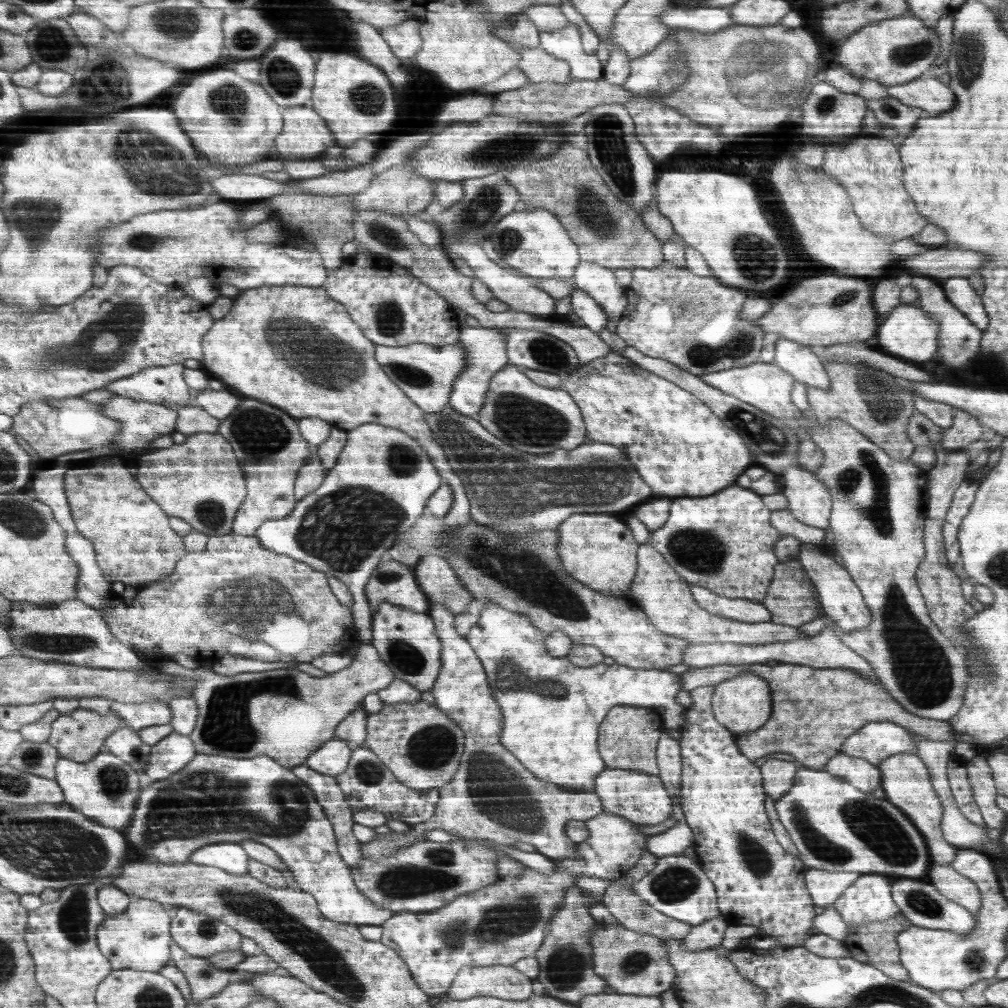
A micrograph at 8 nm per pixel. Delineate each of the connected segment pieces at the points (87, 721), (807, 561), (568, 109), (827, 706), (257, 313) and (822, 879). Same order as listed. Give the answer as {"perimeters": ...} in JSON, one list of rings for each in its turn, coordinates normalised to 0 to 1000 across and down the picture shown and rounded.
{"perimeters":[[[[79,701],[79,703],[69,708],[63,708],[56,714],[52,730],[48,736],[56,741],[64,752],[81,757],[90,756],[95,750],[106,744],[107,732],[113,726],[117,726],[117,724],[125,721],[127,721],[127,715],[113,704],[107,707],[107,709],[101,709],[95,704]]],[[[797,539],[793,552],[794,560],[798,562],[800,569],[802,569],[813,587],[817,607],[825,613],[831,625],[841,628],[859,622],[863,616],[867,616],[859,597],[857,597],[853,583],[849,581],[848,575],[844,573],[842,567],[833,559],[829,559],[829,555],[825,551],[815,550],[807,541]]],[[[597,76],[589,79],[565,79],[565,81],[560,83],[554,81],[524,81],[519,86],[493,93],[486,114],[508,115],[508,117],[517,118],[518,121],[525,121],[524,119],[529,119],[529,121],[532,121],[532,119],[536,119],[536,121],[538,119],[540,121],[560,121],[562,117],[565,119],[568,115],[575,115],[589,105],[607,101],[619,104],[623,99],[629,97],[629,92],[626,90],[617,85],[601,81]]],[[[773,656],[770,661],[757,658],[716,658],[683,664],[675,670],[675,683],[686,686],[692,682],[710,680],[738,667],[746,667],[762,677],[769,703],[765,712],[754,723],[729,730],[733,744],[746,756],[763,748],[779,747],[795,756],[792,760],[815,764],[826,751],[834,747],[841,731],[857,719],[871,715],[892,717],[906,728],[915,729],[928,736],[941,736],[948,731],[942,715],[930,715],[903,708],[874,679],[867,679],[861,673],[855,673],[843,663],[810,663]]],[[[262,283],[258,286],[248,287],[240,290],[240,292],[232,297],[232,302],[229,309],[221,315],[216,316],[213,323],[206,329],[205,334],[202,337],[202,349],[204,354],[200,357],[200,364],[205,367],[210,373],[220,377],[221,380],[228,382],[242,391],[243,394],[252,395],[256,398],[277,404],[279,407],[285,409],[286,412],[290,412],[295,417],[298,415],[318,415],[328,421],[330,425],[335,425],[341,428],[351,427],[355,423],[359,423],[365,420],[373,420],[379,423],[385,423],[401,428],[403,431],[408,432],[413,436],[417,442],[428,451],[429,458],[432,459],[433,465],[437,468],[437,473],[439,474],[439,479],[446,481],[448,485],[448,504],[442,510],[438,529],[442,527],[450,527],[452,523],[460,521],[464,515],[466,515],[467,499],[463,493],[463,489],[460,486],[459,479],[456,473],[446,462],[444,462],[443,451],[440,450],[440,444],[437,442],[437,439],[433,438],[433,435],[429,433],[428,424],[425,423],[424,416],[421,415],[422,410],[415,404],[407,395],[404,395],[404,391],[401,391],[400,387],[397,387],[393,380],[389,379],[384,369],[381,369],[380,364],[372,355],[372,341],[360,331],[359,325],[355,323],[355,320],[348,315],[345,309],[339,301],[334,300],[332,297],[326,296],[324,290],[321,289],[318,284],[310,286],[309,284],[294,284],[294,283],[282,283],[282,284],[266,284]]],[[[802,862],[798,876],[806,895],[815,901],[825,898],[851,871],[849,865]]]]}

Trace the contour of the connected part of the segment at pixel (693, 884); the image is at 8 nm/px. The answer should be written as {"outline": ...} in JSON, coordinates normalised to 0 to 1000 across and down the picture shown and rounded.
{"outline":[[[685,845],[653,850],[647,865],[643,865],[634,875],[631,875],[628,883],[653,905],[671,911],[675,915],[681,915],[687,920],[706,911],[717,911],[715,909],[717,904],[712,898],[712,885],[698,867],[689,848]]]}

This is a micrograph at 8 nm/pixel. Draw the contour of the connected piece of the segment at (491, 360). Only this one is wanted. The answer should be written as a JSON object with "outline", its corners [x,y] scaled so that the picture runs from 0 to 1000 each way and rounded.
{"outline":[[[453,308],[452,311],[456,312],[456,319],[460,323],[460,326],[457,326],[456,338],[460,343],[462,365],[460,365],[460,370],[456,371],[456,374],[452,377],[451,383],[448,383],[445,403],[448,403],[457,411],[475,417],[474,411],[479,406],[480,392],[486,385],[488,374],[503,362],[504,351],[499,339],[499,332],[495,329],[496,325],[466,324],[461,319],[462,310]]]}

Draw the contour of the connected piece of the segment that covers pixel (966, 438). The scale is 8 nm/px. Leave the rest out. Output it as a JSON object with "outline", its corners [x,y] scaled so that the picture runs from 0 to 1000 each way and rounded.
{"outline":[[[948,408],[946,412],[947,417],[944,418],[942,425],[938,426],[934,437],[938,448],[952,447],[958,440],[968,438],[978,427],[968,413],[953,408]]]}

